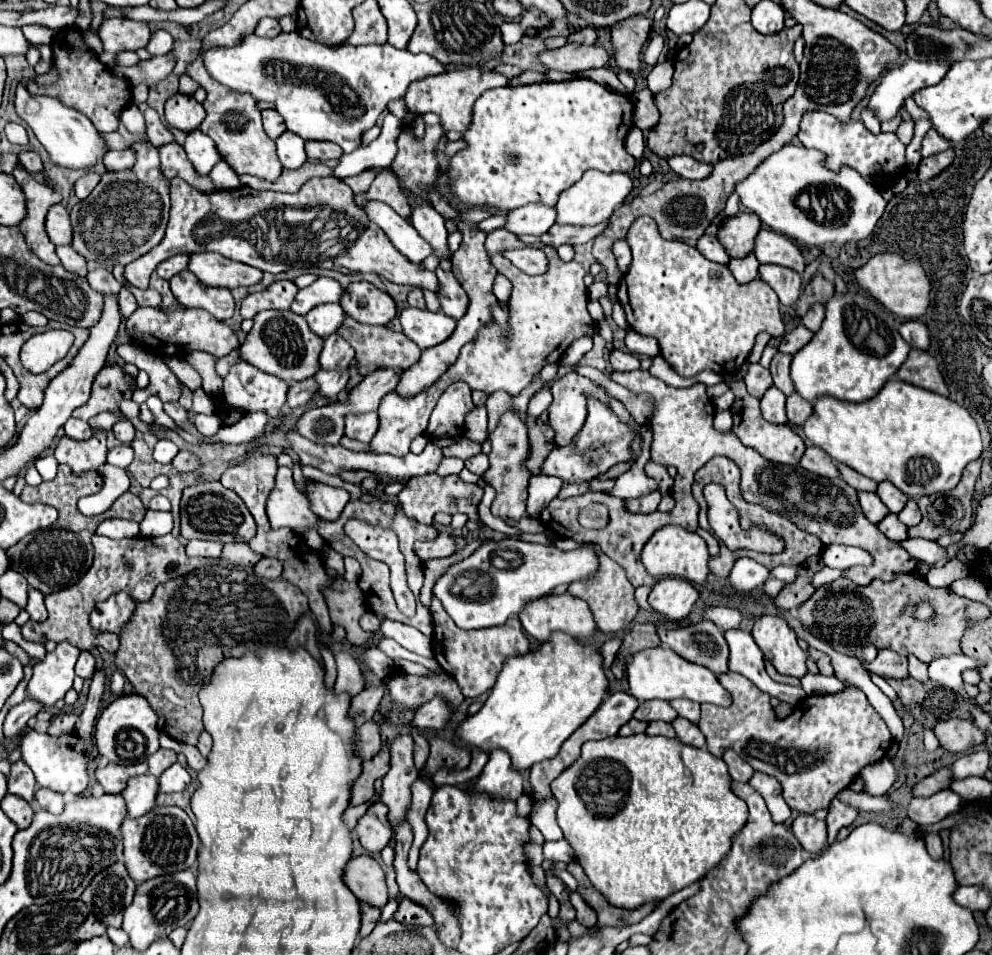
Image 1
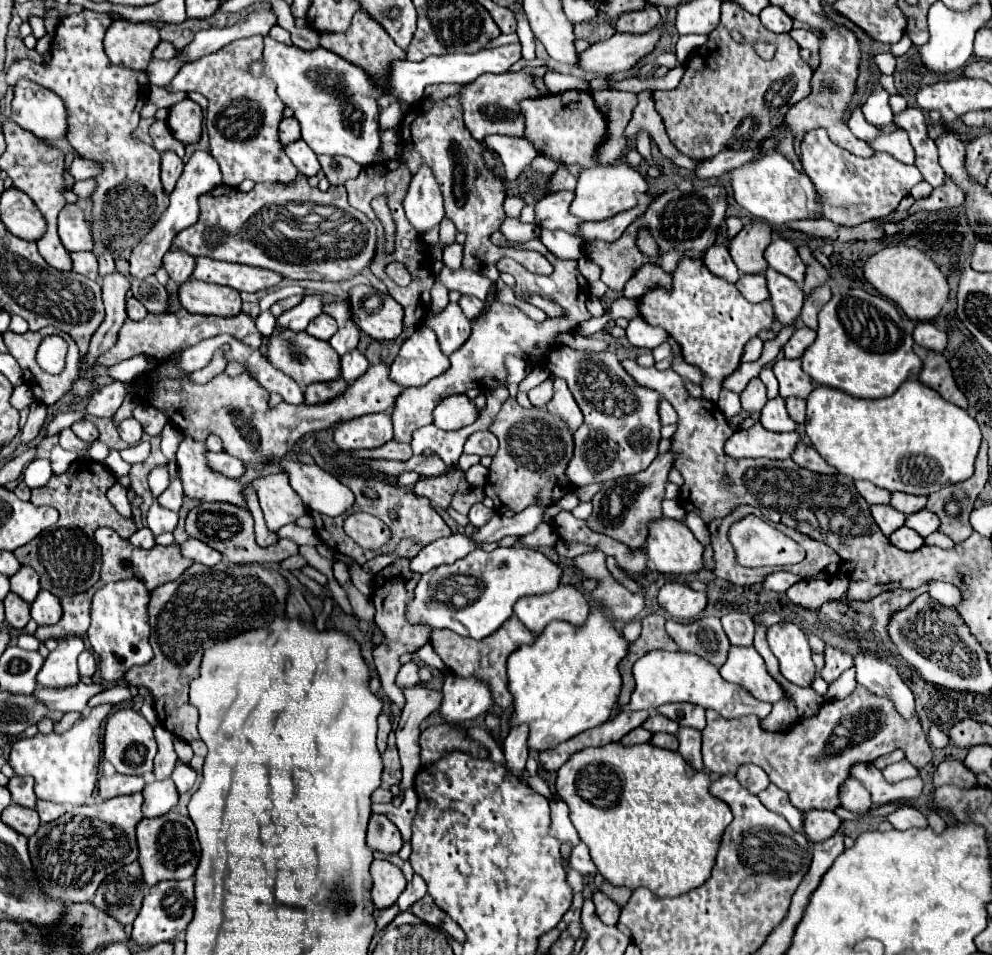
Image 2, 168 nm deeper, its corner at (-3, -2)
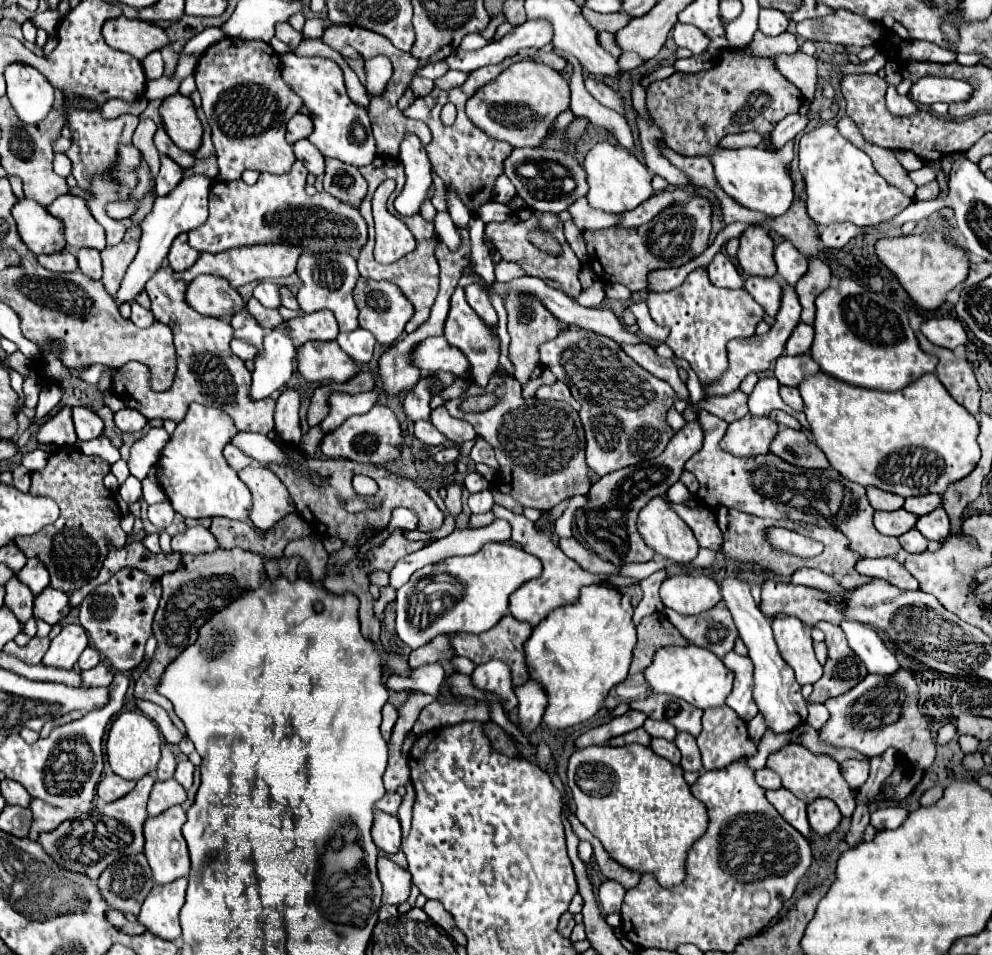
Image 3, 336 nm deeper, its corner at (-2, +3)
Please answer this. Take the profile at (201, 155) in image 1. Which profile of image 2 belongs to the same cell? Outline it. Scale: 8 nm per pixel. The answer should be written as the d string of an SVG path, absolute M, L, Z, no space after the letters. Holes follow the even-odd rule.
M196 151L190 157L190 161L186 163L184 173L180 175L174 191L168 197L170 205L166 207L166 213L162 213L162 219L158 219L158 223L146 233L142 243L138 243L138 247L132 249L132 255L130 255L130 275L134 279L144 279L148 275L154 275L162 267L162 257L170 251L174 237L182 229L192 227L198 221L198 215L200 215L198 197L208 193L210 189L218 187L220 183L222 183L222 173L220 173L220 167L218 167L216 159L210 153L206 153L206 151Z

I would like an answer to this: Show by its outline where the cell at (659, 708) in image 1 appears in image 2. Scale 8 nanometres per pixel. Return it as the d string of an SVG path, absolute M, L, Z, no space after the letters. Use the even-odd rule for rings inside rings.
M652 713L652 715L646 719L646 723L644 723L642 727L646 727L650 733L660 733L660 731L672 733L672 735L678 733L678 723L666 719L666 717L660 715L660 713Z

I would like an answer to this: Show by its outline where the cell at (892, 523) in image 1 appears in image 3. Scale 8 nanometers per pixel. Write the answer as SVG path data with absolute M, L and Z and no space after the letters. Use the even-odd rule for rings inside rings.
M911 528L909 532L905 532L905 534L901 534L899 536L899 542L901 542L901 546L907 550L907 552L925 552L927 550L927 540L925 540L925 536L923 534L919 534L915 528Z

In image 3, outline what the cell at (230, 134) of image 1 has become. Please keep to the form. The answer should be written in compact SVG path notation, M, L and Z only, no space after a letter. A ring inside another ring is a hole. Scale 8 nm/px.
M223 38L209 46L193 72L219 164L219 180L239 180L243 170L287 174L295 162L285 140L285 122L301 108L301 98L285 86L279 54L261 40Z

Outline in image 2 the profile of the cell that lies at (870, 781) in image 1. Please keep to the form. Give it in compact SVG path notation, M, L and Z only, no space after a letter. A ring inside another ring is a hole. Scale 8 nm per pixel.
M898 761L894 765L888 765L886 769L882 769L882 775L886 777L886 781L890 783L898 783L902 779L918 777L918 769L908 761Z

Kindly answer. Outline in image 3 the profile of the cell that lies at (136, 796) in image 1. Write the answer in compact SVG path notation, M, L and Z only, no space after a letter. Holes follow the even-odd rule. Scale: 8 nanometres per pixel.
M175 778L165 780L165 782L155 780L151 796L149 796L147 812L149 812L149 816L159 816L163 810L181 804L185 798L187 798L185 788Z

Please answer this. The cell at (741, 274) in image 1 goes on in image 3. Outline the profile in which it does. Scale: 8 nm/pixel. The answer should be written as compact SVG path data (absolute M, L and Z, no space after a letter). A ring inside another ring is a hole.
M749 276L745 280L745 290L765 308L765 312L773 318L779 310L781 302L781 284L777 278L761 278Z

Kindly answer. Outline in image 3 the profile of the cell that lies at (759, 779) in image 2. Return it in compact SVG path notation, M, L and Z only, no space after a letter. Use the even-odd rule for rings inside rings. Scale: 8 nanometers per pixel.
M761 768L761 770L755 770L755 780L761 788L765 790L775 790L775 788L781 788L781 778L769 770L769 768Z

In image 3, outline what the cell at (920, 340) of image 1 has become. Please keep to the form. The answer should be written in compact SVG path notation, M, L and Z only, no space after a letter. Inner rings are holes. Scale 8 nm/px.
M929 318L921 324L921 334L933 344L955 350L959 344L965 344L967 334L959 320L955 318Z

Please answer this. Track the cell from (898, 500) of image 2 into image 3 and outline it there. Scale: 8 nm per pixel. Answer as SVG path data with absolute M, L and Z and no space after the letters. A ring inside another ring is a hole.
M925 494L925 496L909 496L909 498L905 498L903 508L917 514L917 516L923 516L923 514L929 514L931 510L935 510L939 504L941 504L939 494Z

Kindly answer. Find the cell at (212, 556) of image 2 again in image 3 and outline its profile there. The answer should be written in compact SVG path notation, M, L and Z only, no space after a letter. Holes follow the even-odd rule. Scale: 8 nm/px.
M203 526L187 528L185 532L171 538L171 548L181 554L209 554L219 548L217 540Z

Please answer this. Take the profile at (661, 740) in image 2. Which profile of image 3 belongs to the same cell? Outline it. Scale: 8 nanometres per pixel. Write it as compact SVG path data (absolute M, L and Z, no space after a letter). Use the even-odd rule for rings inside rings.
M653 738L651 740L651 750L655 750L659 756L671 760L673 764L679 764L679 760L681 760L681 752L677 750L675 742L669 742L665 738Z

